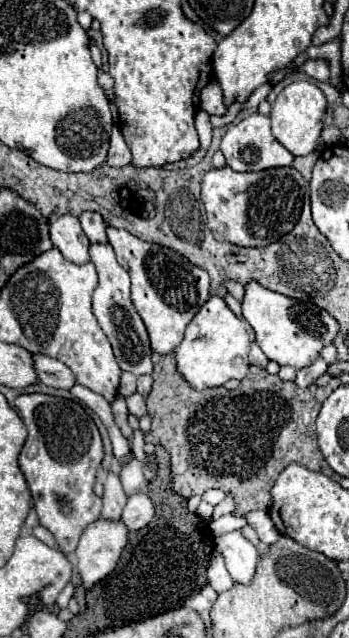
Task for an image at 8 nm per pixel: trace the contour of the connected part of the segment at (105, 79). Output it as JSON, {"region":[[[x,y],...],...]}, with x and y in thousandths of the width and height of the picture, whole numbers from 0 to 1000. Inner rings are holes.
{"region":[[[284,110],[284,135],[301,141],[301,147],[307,147],[312,160],[324,160],[324,157],[330,157],[330,144],[324,144],[324,122],[318,122],[312,116],[289,113],[289,110]]]}

